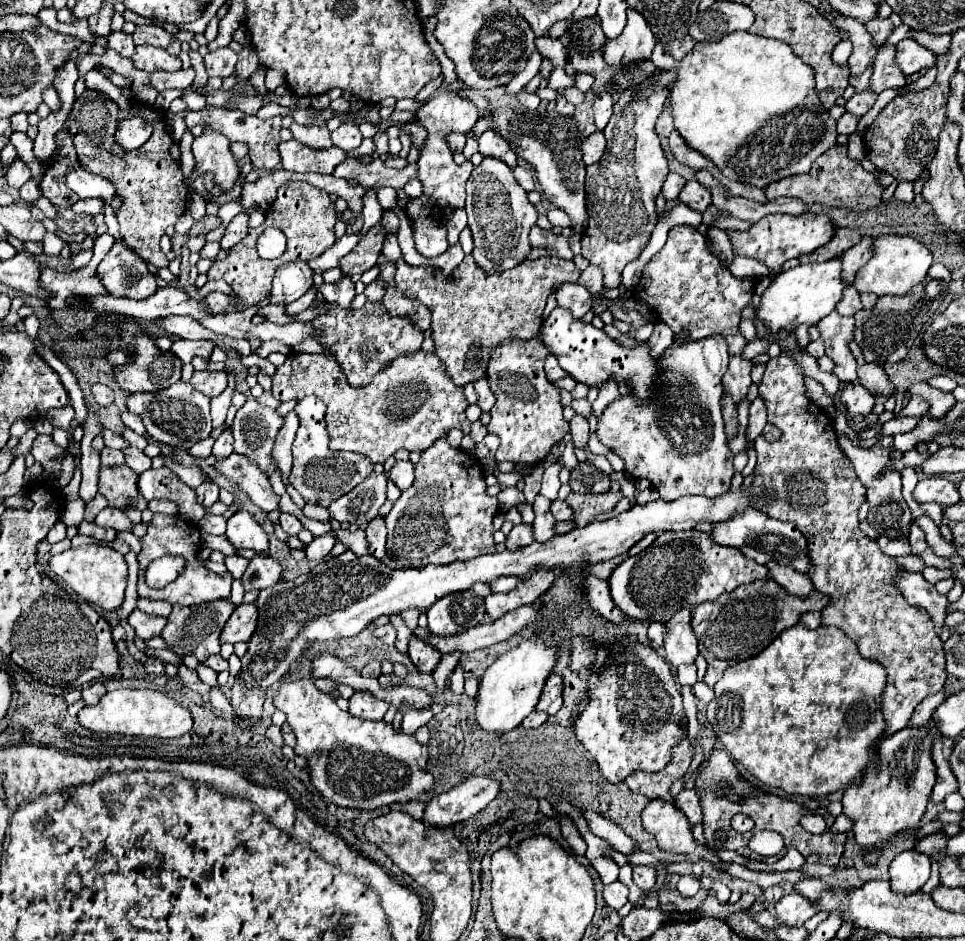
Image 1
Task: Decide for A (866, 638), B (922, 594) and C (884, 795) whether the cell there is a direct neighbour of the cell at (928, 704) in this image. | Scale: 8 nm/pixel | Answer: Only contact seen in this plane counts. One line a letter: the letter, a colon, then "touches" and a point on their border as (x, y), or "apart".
A: touches (920, 702)
B: apart
C: touches (921, 725)

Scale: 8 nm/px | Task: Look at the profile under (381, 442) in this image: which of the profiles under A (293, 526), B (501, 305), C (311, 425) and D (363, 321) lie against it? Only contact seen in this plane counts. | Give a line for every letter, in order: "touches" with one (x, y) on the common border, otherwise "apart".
A: apart
B: touches (447, 371)
C: touches (327, 431)
D: touches (374, 374)

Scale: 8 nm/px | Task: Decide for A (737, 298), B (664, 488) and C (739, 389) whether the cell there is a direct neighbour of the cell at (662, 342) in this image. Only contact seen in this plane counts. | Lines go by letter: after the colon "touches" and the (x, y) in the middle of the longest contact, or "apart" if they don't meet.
A: touches (667, 326)
B: touches (665, 349)
C: apart

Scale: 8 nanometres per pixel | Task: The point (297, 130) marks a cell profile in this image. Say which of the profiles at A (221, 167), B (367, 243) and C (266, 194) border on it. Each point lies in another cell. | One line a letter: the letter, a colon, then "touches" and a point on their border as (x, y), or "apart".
A: apart
B: apart
C: apart

